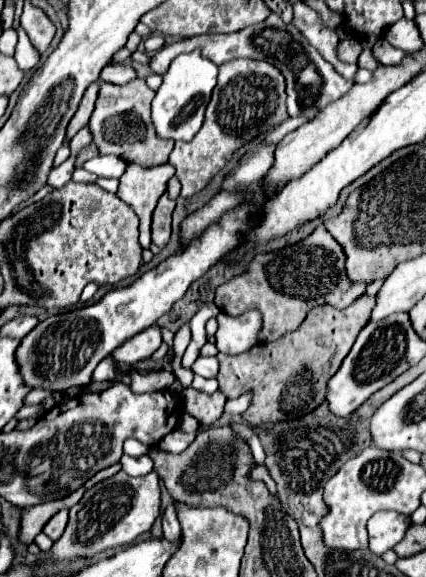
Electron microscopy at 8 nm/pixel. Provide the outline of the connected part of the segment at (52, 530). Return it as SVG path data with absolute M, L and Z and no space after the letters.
M61 510L61 512L57 512L57 514L45 524L43 532L45 532L51 540L59 540L61 534L63 534L63 530L65 530L65 524L67 524L67 510Z

